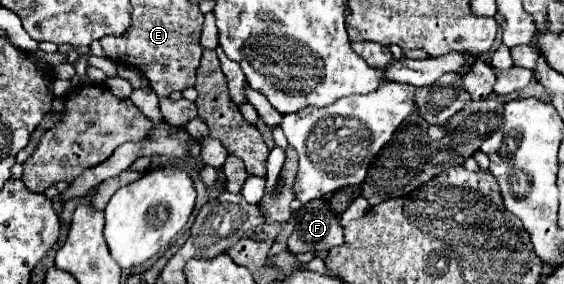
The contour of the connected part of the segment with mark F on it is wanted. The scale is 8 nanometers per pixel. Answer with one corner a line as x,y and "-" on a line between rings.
322,199
302,205
294,221
296,225
288,239
288,249
296,255
306,251
328,251
344,243
340,221

